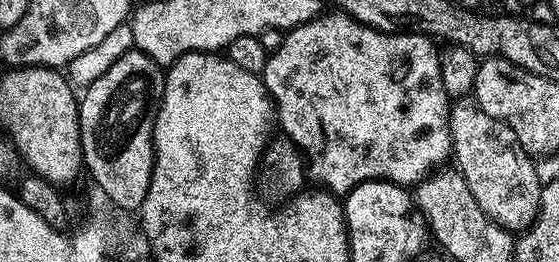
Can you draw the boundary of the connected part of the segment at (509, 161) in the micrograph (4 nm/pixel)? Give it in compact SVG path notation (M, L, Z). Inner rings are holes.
M476 105L454 106L448 120L451 151L455 159L457 155L456 170L467 181L467 189L471 189L479 209L510 232L528 228L537 218L543 183L537 180L534 160L517 142L515 133L503 121L483 113Z

